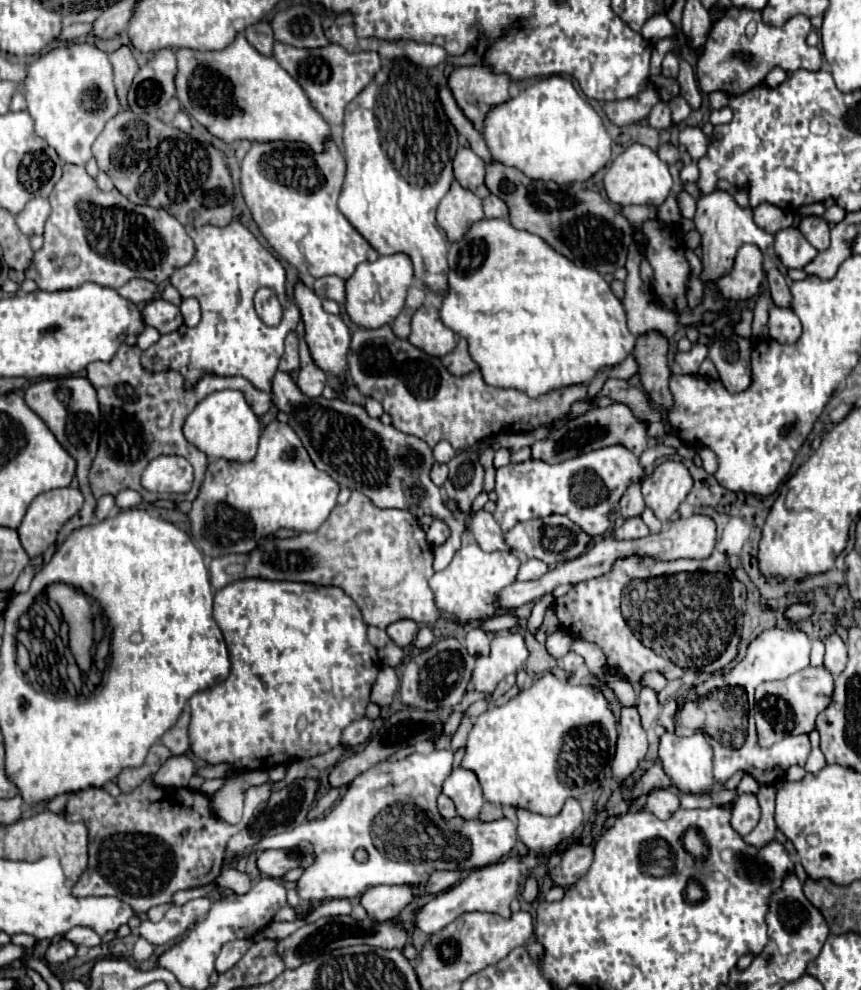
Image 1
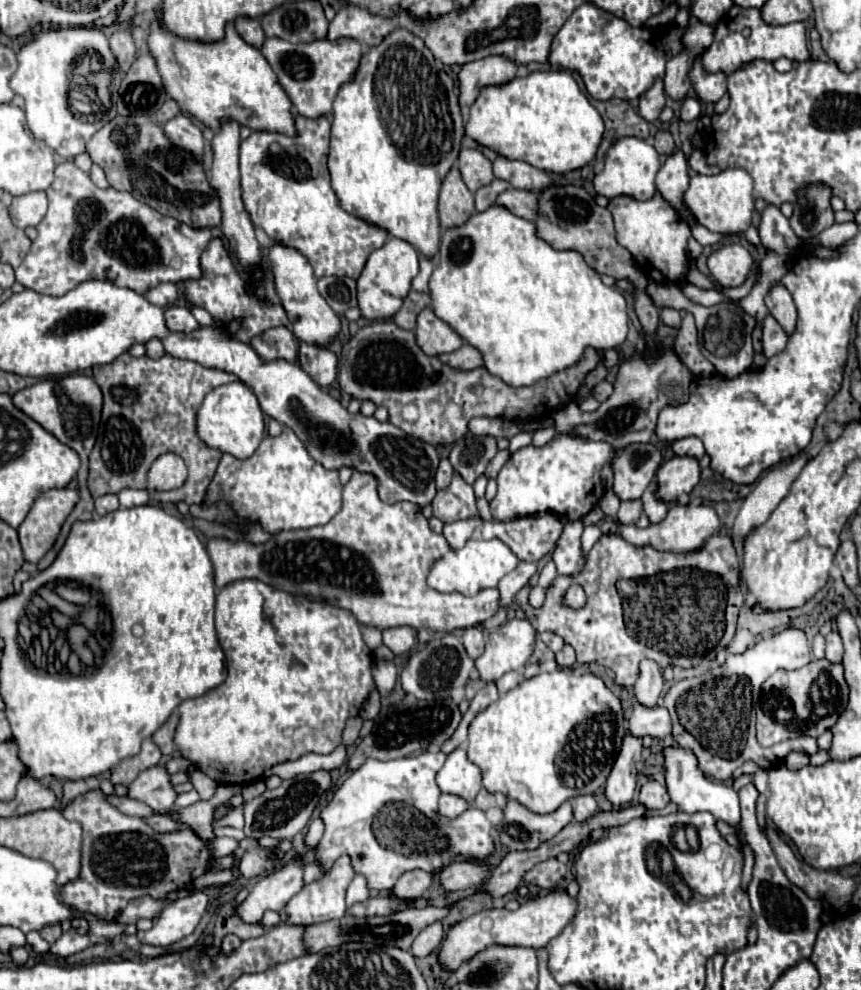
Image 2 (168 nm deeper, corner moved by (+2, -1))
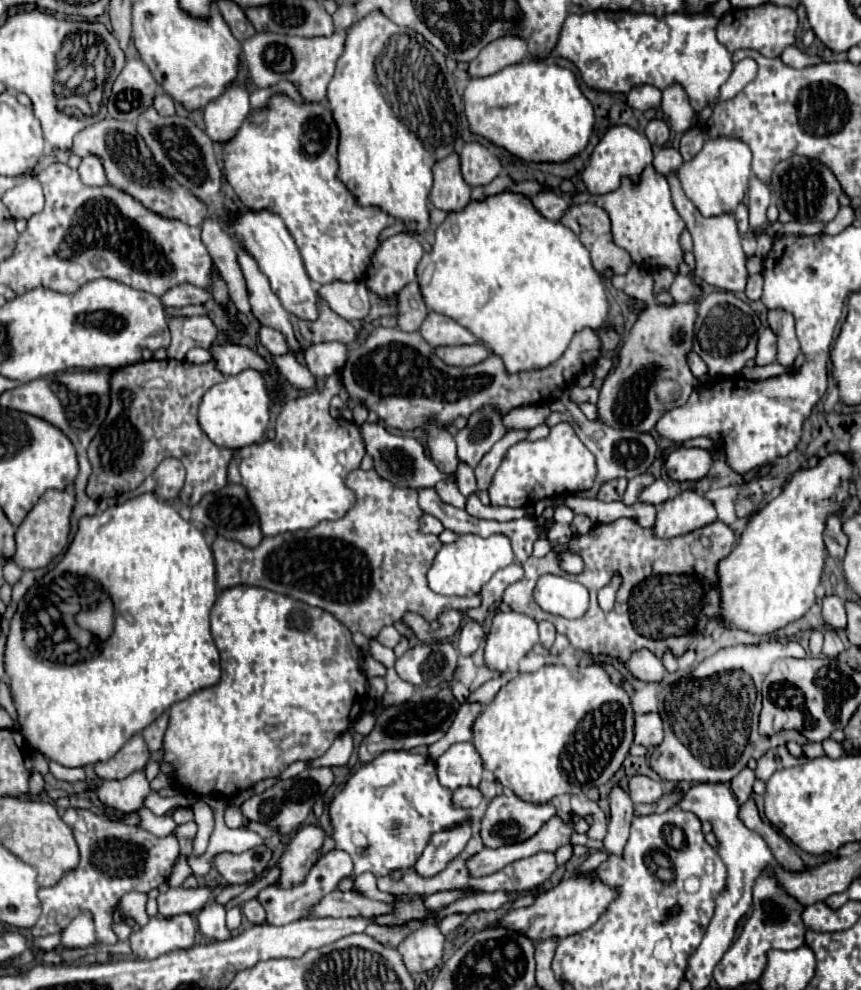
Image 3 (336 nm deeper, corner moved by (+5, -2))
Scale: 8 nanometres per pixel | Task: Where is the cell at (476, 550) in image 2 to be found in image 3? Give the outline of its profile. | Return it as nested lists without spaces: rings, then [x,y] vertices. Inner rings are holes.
[[[461,534],[453,544],[445,544],[439,554],[435,556],[435,562],[427,574],[429,588],[443,596],[473,596],[479,594],[481,586],[487,584],[487,580],[501,568],[509,566],[513,562],[513,550],[511,542],[503,534],[493,534],[487,538],[475,536],[475,534]]]

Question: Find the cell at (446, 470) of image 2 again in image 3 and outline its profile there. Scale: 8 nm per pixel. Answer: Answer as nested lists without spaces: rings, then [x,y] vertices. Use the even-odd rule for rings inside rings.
[[[441,480],[439,484],[435,484],[435,490],[443,502],[453,504],[457,508],[465,508],[465,496],[457,490],[457,484],[453,484],[451,480]]]

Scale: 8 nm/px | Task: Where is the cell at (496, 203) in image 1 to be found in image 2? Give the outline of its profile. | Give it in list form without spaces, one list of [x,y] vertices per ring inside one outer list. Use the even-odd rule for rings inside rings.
[[[508,187],[496,199],[496,205],[506,207],[516,217],[522,217],[522,219],[528,219],[528,221],[536,219],[536,203],[538,203],[538,197],[536,197],[534,191],[524,191],[524,189],[520,191],[520,189],[514,189],[514,187]]]

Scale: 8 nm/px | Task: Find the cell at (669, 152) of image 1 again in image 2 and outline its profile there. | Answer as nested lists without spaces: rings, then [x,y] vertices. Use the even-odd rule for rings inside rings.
[[[658,131],[656,137],[654,137],[654,149],[660,155],[670,157],[674,153],[674,139],[672,139],[672,135],[668,131]]]

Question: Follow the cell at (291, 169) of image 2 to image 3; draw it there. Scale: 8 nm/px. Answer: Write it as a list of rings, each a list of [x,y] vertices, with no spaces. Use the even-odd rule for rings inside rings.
[[[273,94],[267,106],[261,110],[251,110],[237,134],[223,144],[223,174],[247,208],[267,208],[283,218],[313,282],[359,282],[365,278],[371,256],[379,246],[379,232],[391,226],[395,218],[377,206],[359,206],[355,196],[337,178],[339,130],[331,110],[325,106],[327,104],[323,102],[297,104],[285,94]]]

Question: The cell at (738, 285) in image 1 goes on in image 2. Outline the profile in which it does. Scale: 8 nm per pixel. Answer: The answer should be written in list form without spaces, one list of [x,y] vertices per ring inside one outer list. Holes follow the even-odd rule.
[[[740,243],[724,245],[710,253],[708,269],[716,283],[722,287],[738,287],[746,281],[752,271],[754,260],[752,255]],[[748,255],[748,259],[746,259]]]

